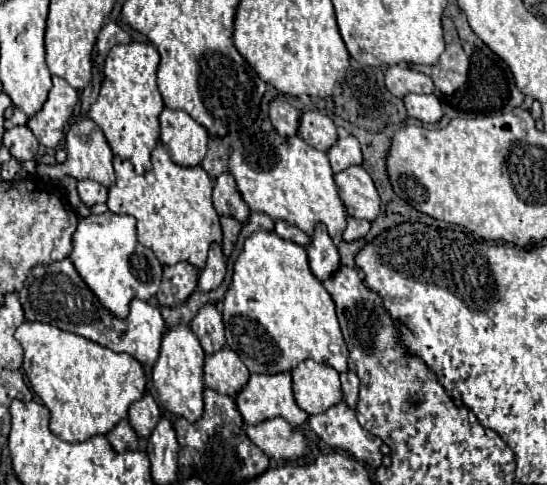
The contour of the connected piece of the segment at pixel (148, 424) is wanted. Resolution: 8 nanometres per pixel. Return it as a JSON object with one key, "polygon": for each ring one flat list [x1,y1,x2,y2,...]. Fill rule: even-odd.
{"polygon":[[145,392,145,396,137,402,133,402,129,408,129,424,133,426,133,430,139,436,145,436,145,438,153,432,159,416,161,416,159,406,149,392]]}

